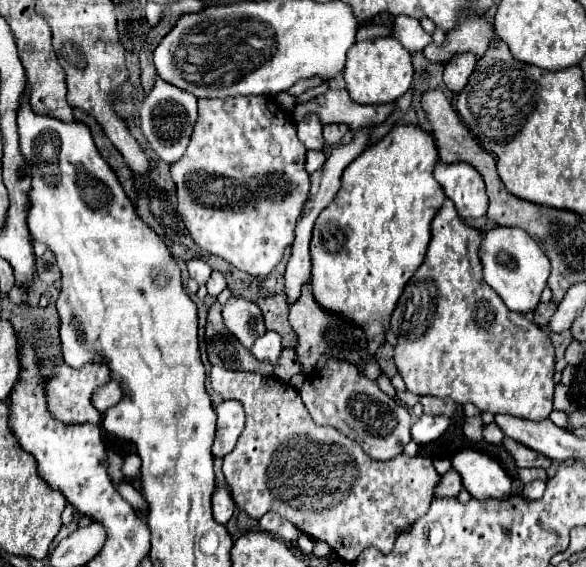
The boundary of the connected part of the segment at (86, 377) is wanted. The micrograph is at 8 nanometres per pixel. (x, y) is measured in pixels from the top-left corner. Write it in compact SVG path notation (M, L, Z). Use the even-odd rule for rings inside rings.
M58 360L52 366L52 376L48 378L48 384L46 384L46 396L48 396L48 406L50 406L52 414L58 416L58 420L64 420L66 424L84 424L84 422L100 424L102 414L92 406L90 396L96 386L102 386L108 380L110 380L110 372L106 370L104 364L102 366L88 364L80 370L74 370L74 368L66 366L64 360Z

